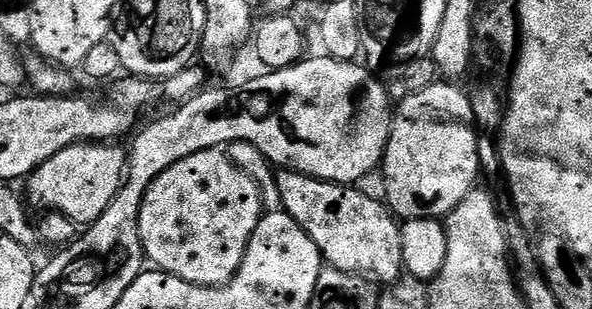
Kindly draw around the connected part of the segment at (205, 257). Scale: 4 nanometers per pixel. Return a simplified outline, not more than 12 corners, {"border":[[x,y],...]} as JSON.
{"border":[[222,148],[151,184],[139,234],[156,270],[227,285],[263,218]]}

